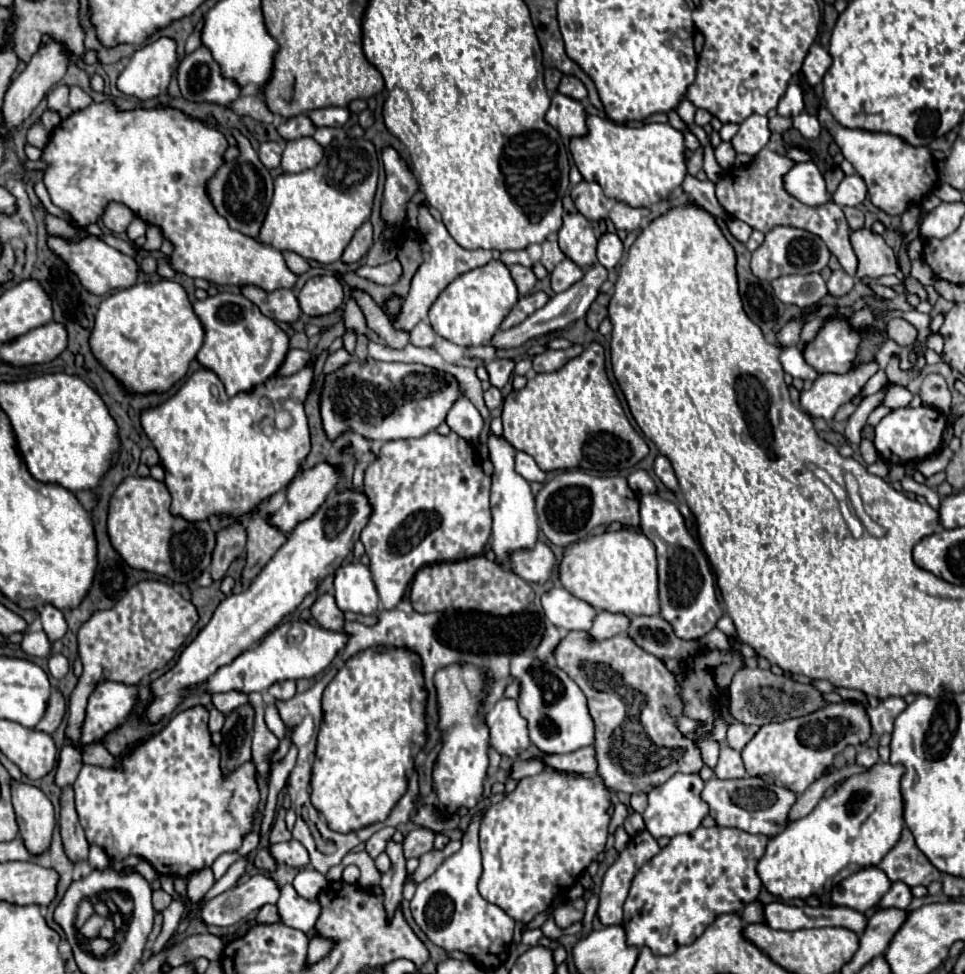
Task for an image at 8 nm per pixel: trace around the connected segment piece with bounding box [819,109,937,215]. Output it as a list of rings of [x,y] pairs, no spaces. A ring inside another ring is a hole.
[[[827,109],[819,111],[819,123],[833,135],[845,159],[855,167],[855,171],[867,183],[871,203],[881,211],[885,211],[887,215],[903,215],[903,211],[911,203],[917,203],[919,199],[923,199],[937,185],[935,159],[931,157],[927,147],[911,147],[903,139],[889,133],[847,129],[839,125]]]

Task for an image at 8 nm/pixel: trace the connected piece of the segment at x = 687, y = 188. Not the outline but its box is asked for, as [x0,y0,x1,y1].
[681,173,729,221]

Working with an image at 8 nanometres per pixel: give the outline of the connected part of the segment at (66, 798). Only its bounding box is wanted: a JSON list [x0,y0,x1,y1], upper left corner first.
[59,785,89,861]

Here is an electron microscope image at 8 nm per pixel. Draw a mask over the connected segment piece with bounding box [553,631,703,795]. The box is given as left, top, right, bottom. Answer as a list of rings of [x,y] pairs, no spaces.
[[[569,631],[555,647],[553,657],[587,697],[589,713],[595,725],[593,747],[597,753],[597,775],[605,781],[607,787],[615,787],[615,791],[631,795],[649,793],[653,787],[665,783],[675,773],[701,771],[703,757],[697,741],[685,737],[677,727],[677,719],[683,717],[685,707],[681,687],[661,659],[641,649],[629,635],[615,635],[603,641],[595,641],[587,631]]]

